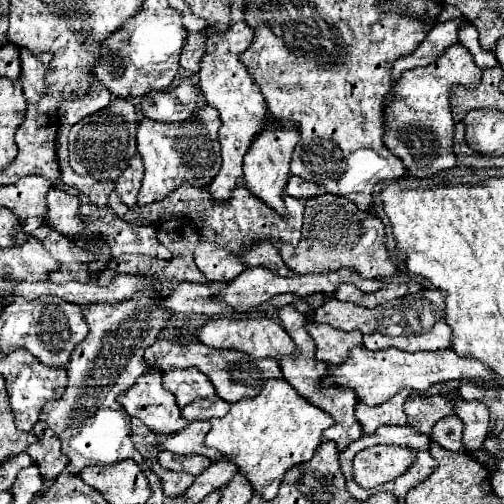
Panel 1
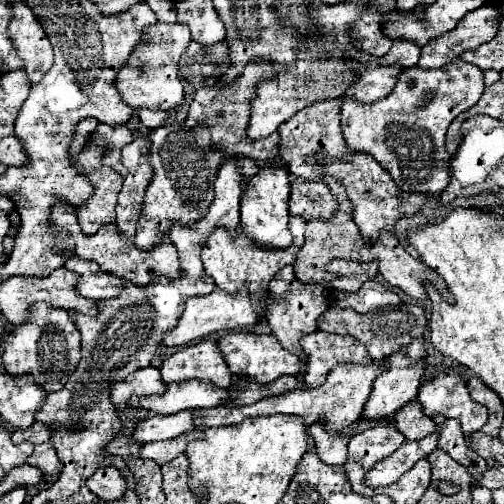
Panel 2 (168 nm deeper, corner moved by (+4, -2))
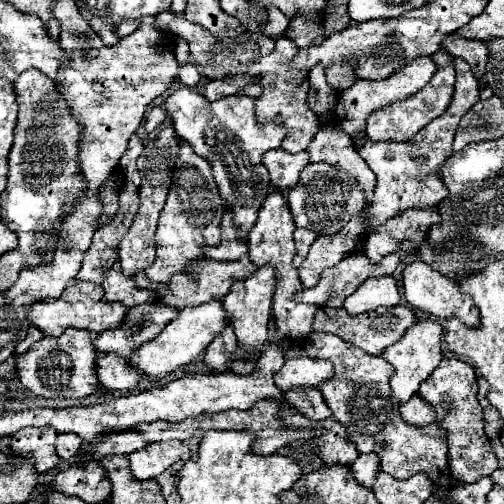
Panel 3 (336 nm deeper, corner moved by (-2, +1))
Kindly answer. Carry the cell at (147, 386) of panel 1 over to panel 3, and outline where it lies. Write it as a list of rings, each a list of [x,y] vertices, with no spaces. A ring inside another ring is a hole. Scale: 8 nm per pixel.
[[[98,354],[96,358],[96,372],[98,380],[108,390],[132,390],[142,380],[142,374],[132,370],[124,358],[116,354]]]

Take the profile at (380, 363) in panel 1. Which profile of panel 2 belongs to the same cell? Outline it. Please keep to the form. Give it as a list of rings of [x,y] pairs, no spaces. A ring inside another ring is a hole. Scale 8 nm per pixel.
[[[374,361],[370,365],[352,365],[352,363],[338,363],[326,377],[326,383],[320,387],[304,387],[304,389],[294,389],[288,391],[286,395],[276,395],[276,397],[266,397],[260,399],[258,403],[252,405],[244,405],[244,407],[210,407],[210,409],[196,409],[196,429],[204,429],[204,427],[222,427],[222,425],[234,425],[240,423],[248,417],[256,417],[256,415],[298,415],[304,417],[306,425],[312,425],[314,421],[318,421],[320,417],[324,417],[326,421],[326,429],[328,431],[344,431],[348,429],[352,423],[356,423],[362,415],[364,403],[370,399],[370,391],[374,385],[374,379],[378,375],[382,375],[388,369],[388,361]]]

